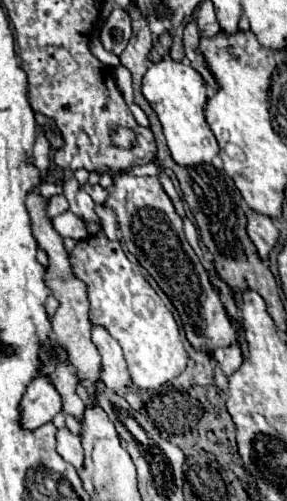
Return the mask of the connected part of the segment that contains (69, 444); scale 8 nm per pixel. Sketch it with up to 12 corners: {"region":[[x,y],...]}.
{"region":[[67,427],[57,431],[57,453],[83,467],[81,439]]}

